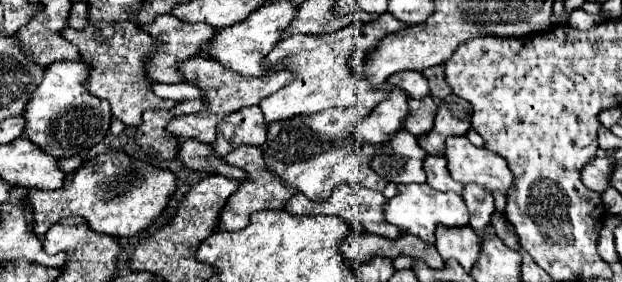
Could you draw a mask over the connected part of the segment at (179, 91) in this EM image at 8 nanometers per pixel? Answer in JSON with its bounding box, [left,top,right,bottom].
[154,82,202,100]

